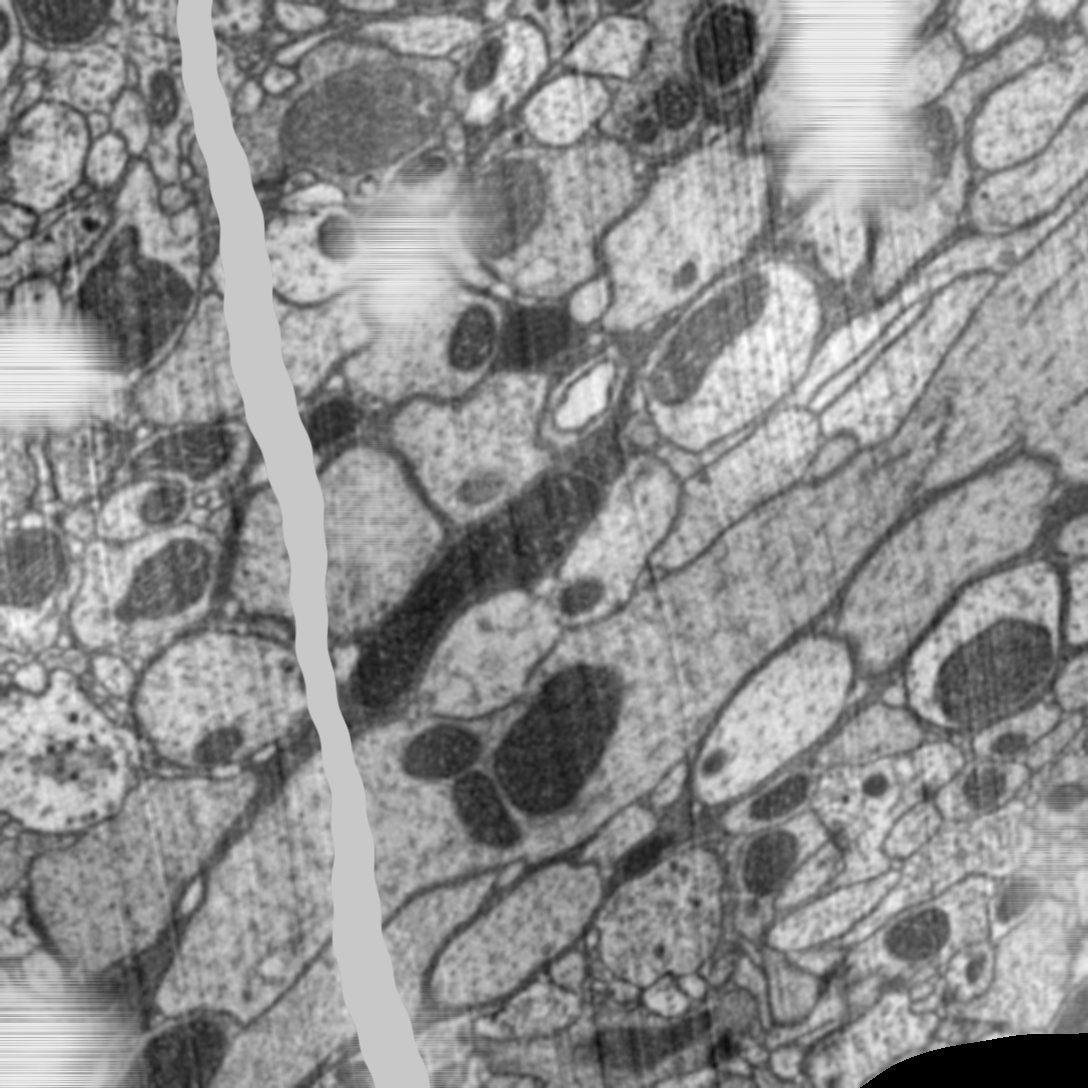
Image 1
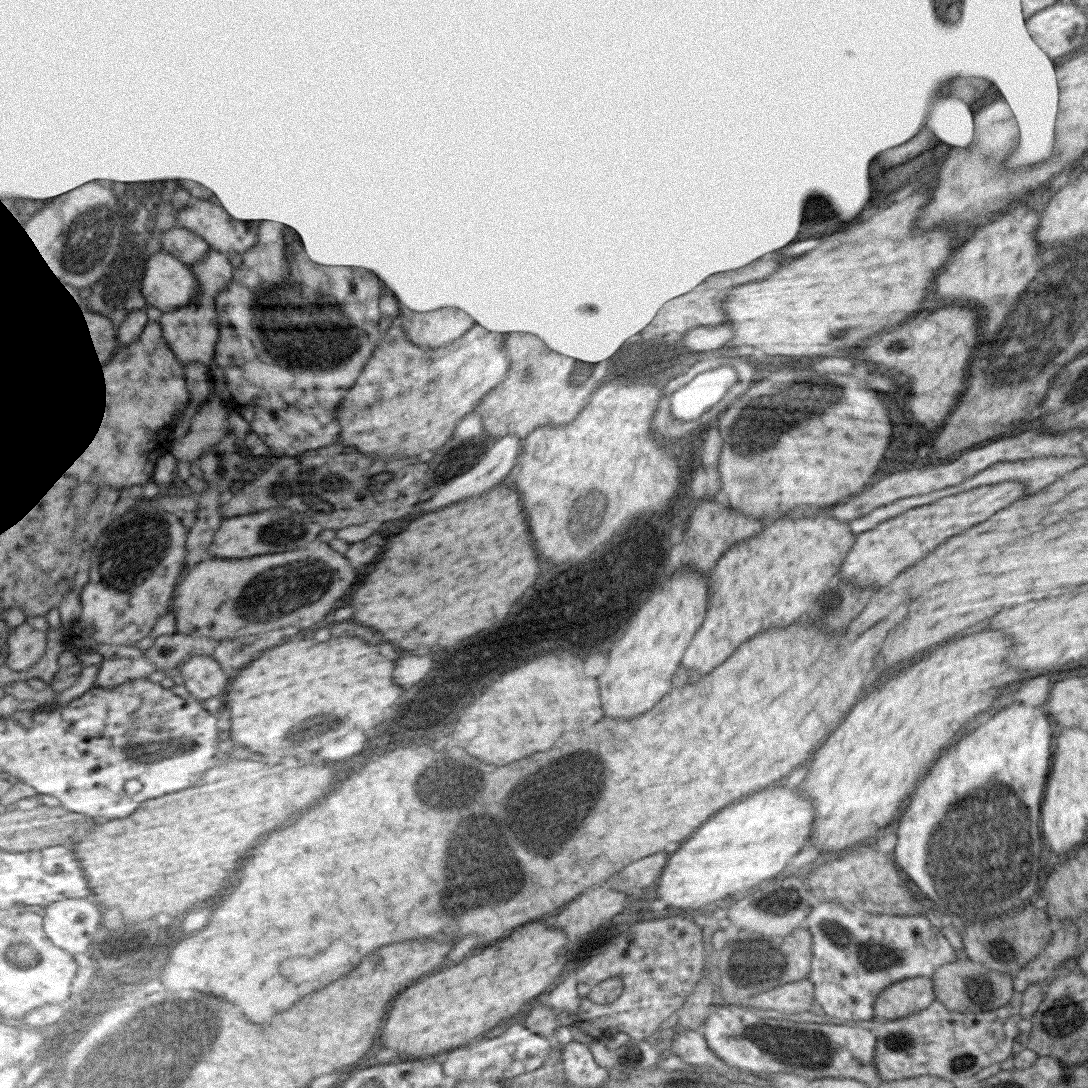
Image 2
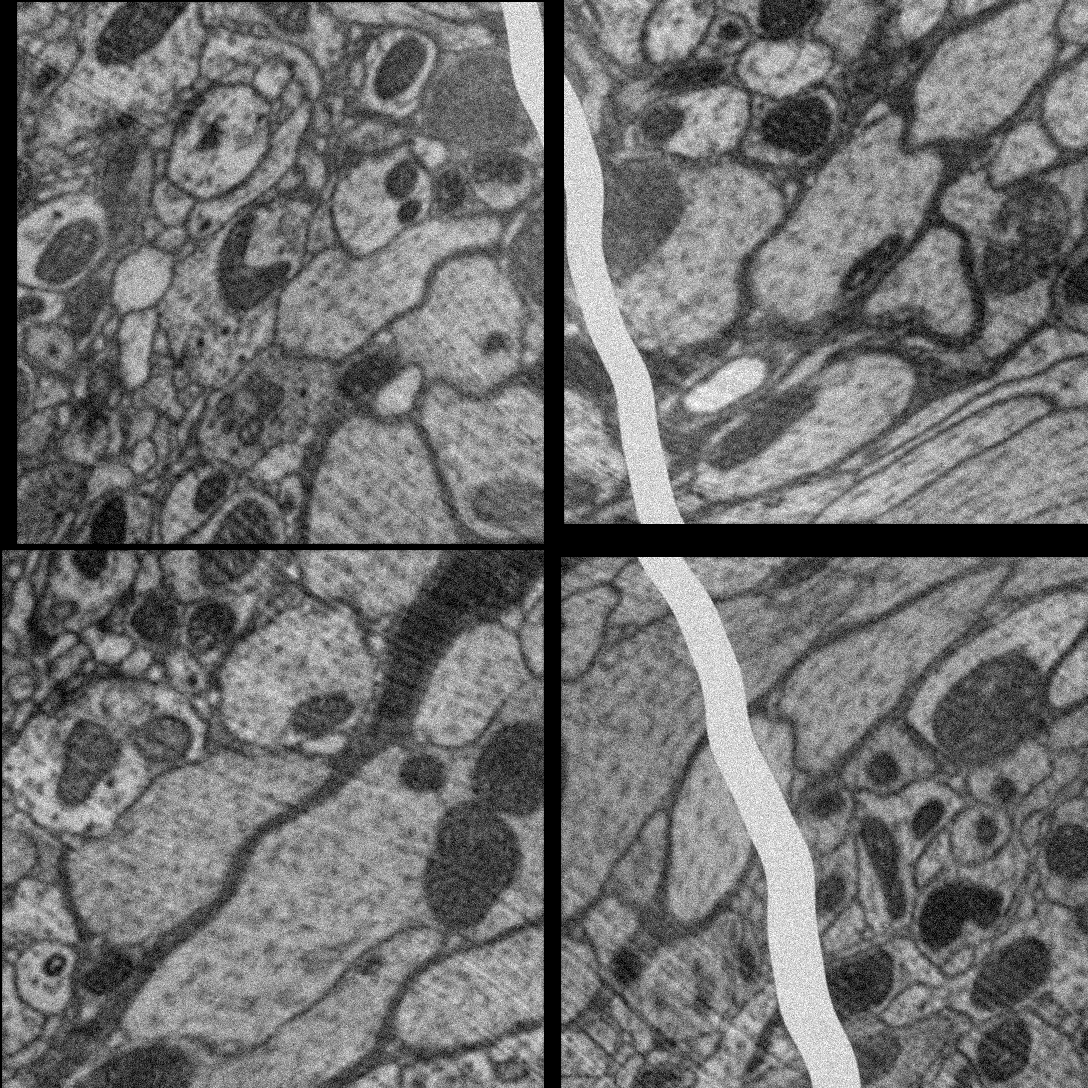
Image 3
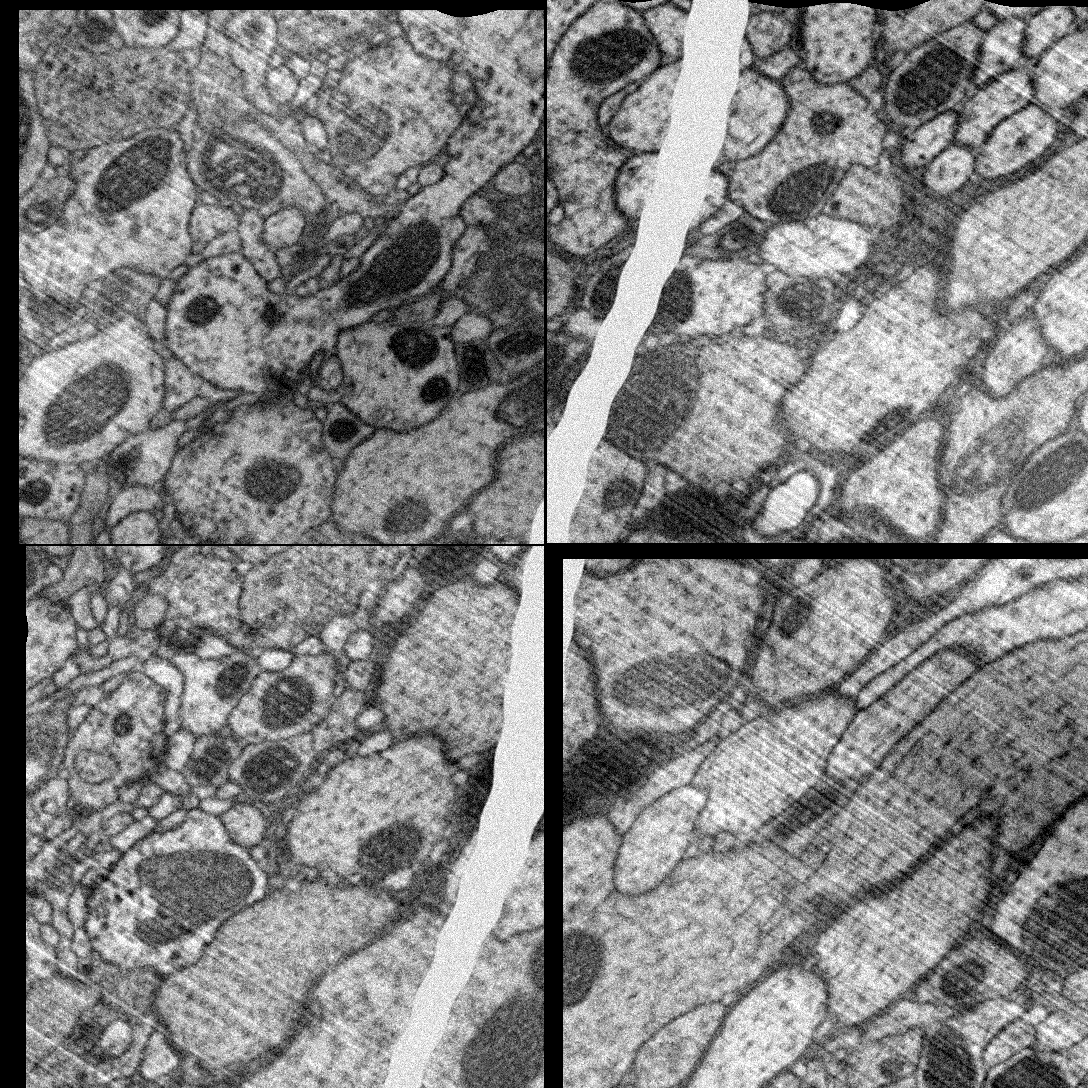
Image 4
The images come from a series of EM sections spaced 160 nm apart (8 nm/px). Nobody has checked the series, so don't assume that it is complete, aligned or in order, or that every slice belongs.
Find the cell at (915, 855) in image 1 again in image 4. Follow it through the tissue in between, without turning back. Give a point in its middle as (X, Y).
(1033, 1086)

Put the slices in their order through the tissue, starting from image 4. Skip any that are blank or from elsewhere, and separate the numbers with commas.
4, 3, 2, 1

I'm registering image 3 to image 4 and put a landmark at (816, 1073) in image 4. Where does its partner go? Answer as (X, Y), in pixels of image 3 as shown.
(752, 918)

